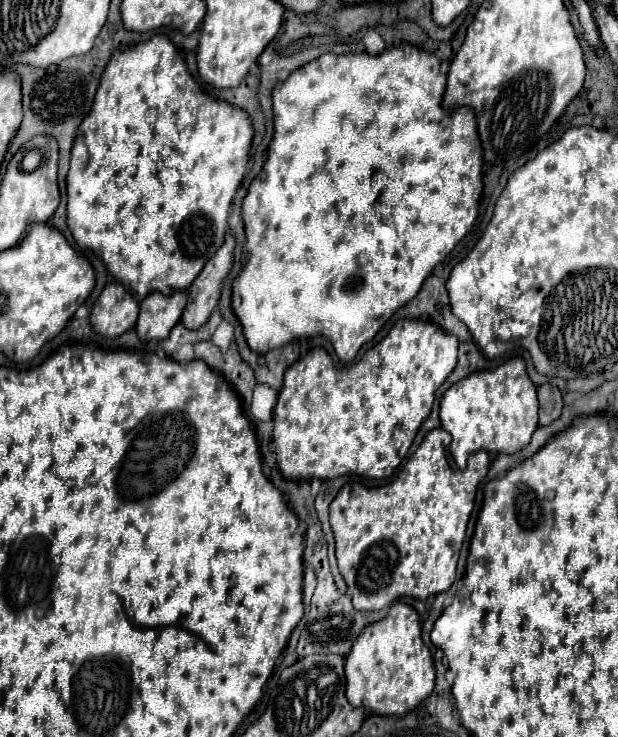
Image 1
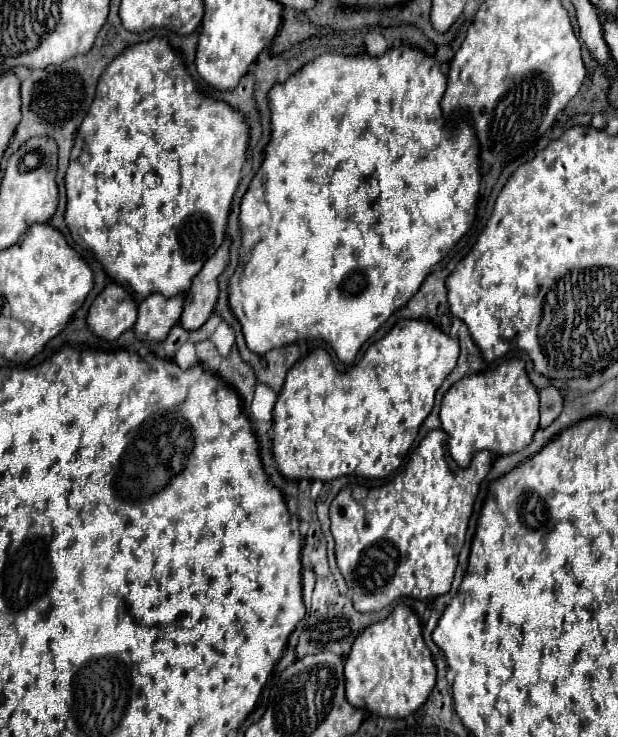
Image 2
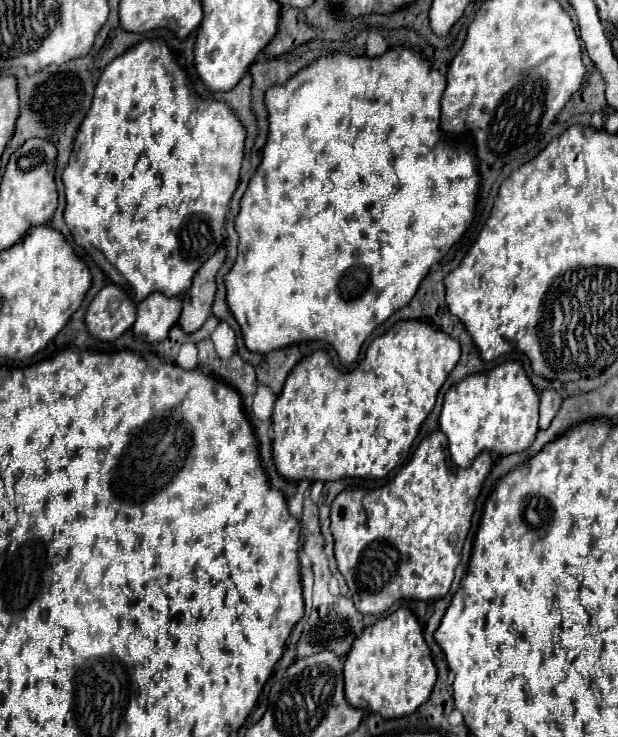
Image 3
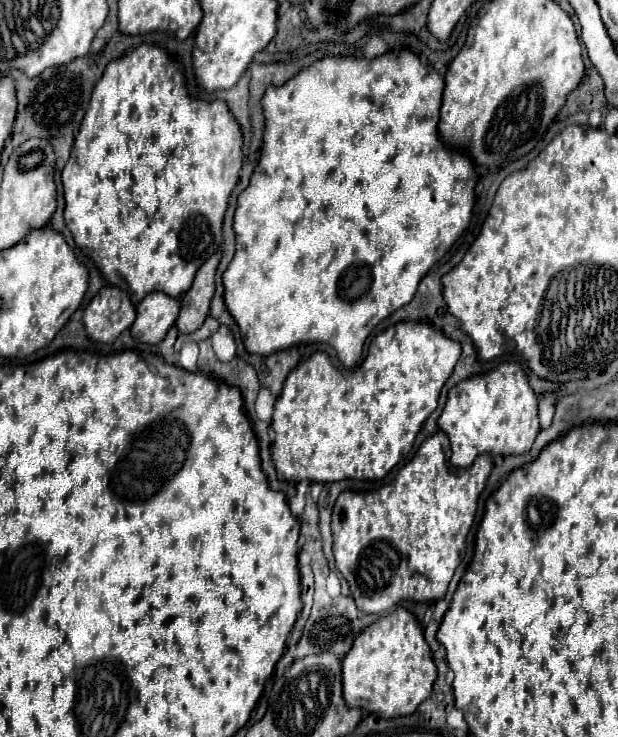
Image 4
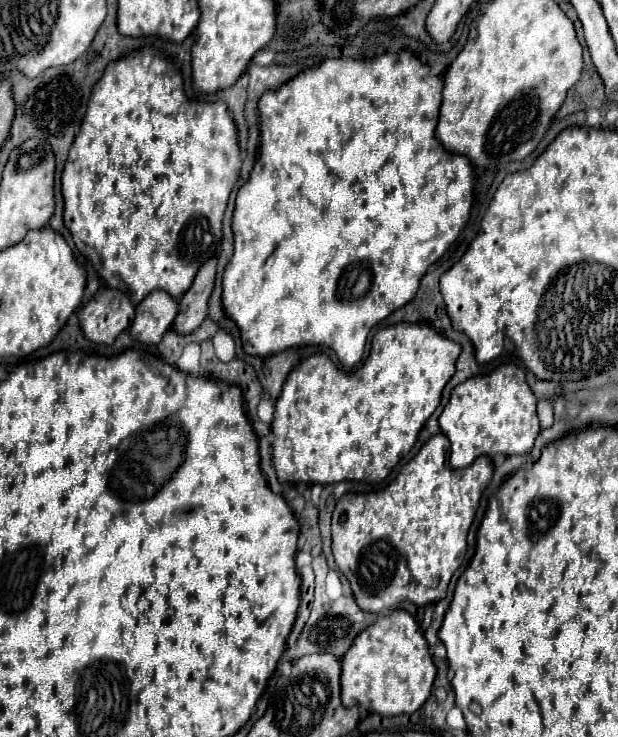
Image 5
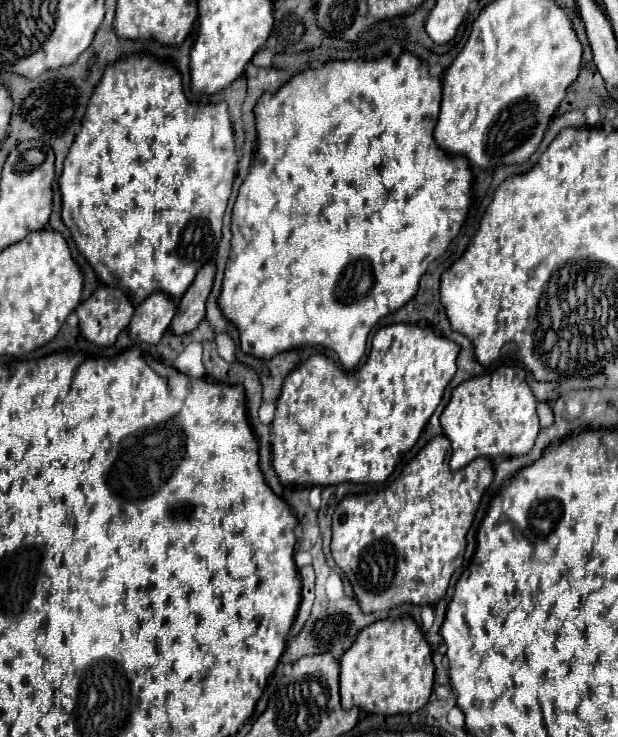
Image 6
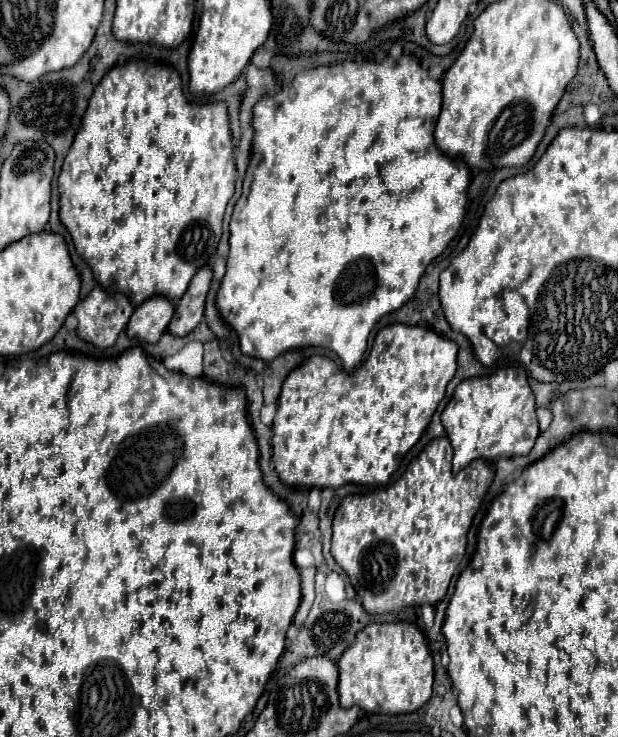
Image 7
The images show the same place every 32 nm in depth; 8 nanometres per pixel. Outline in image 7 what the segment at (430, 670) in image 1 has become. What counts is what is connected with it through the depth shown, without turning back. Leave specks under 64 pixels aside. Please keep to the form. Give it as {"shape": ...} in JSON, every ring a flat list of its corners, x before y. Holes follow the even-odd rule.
{"shape":[[384,622,384,624,368,624,356,634,356,642,346,648,344,656,338,660,338,698,342,708,358,706,364,712,380,712,380,714,402,714,414,712,424,706,432,696,432,680,434,666,428,650,426,636,418,630,418,626,410,622]]}

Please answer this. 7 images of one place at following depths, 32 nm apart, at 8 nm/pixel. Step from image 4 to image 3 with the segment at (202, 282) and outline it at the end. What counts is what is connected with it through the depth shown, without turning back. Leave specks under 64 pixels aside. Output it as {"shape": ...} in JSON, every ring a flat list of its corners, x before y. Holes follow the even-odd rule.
{"shape":[[220,248,214,256,210,256,202,266,200,272,196,272,192,288,184,294,184,306,182,306,182,314,178,318,178,326,184,332,196,332,204,320,210,316,212,310,212,300,216,294,216,272,220,270,222,262,226,258,226,250]]}

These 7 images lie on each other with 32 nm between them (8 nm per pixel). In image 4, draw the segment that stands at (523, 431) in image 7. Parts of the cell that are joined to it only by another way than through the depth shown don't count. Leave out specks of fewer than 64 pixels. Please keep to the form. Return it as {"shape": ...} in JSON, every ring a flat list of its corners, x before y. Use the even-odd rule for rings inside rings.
{"shape":[[504,362,488,374,470,376,448,392,448,402,438,418,440,430,450,438,450,464,466,468,480,454,524,454,532,448,538,426,538,398,518,362]]}

